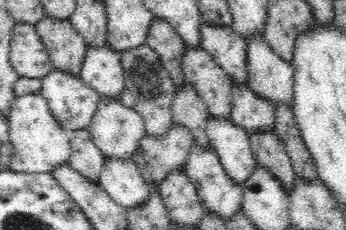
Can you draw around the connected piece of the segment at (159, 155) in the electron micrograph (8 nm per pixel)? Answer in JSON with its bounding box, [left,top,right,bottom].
[133,122,195,185]

